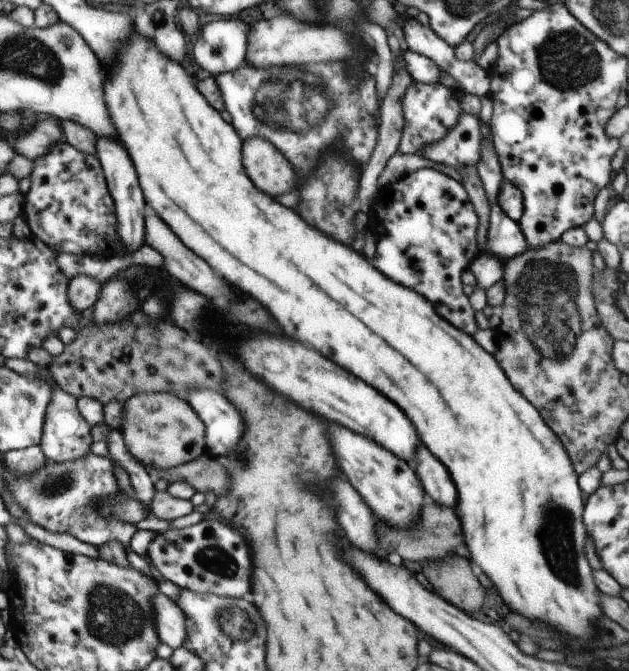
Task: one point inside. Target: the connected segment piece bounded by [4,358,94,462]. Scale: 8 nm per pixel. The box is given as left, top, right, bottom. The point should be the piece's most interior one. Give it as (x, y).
(66, 436)

